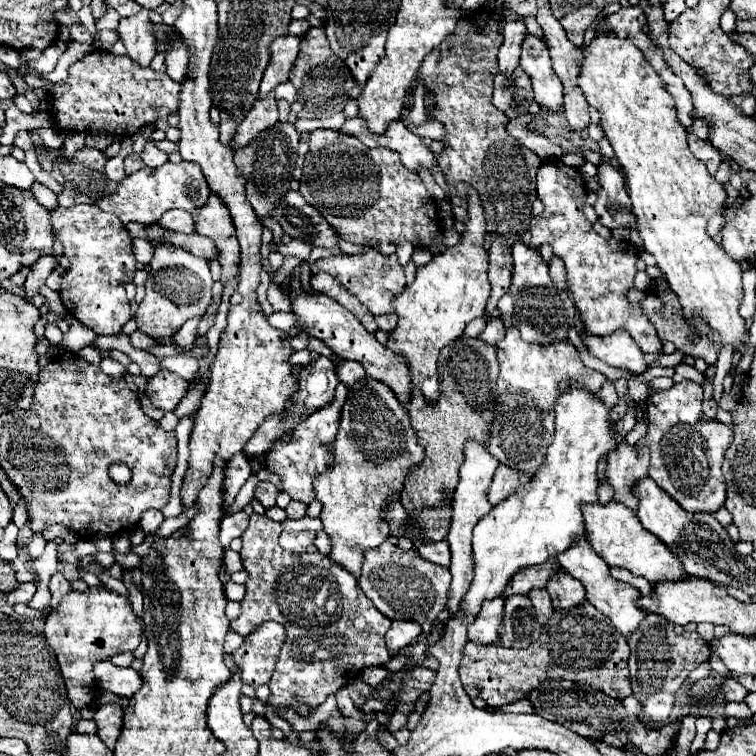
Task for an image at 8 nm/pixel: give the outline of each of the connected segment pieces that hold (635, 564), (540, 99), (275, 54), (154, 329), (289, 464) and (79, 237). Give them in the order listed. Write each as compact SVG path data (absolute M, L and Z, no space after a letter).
M608 502L606 506L586 504L582 512L586 520L586 540L610 566L626 568L634 576L642 576L652 584L678 582L688 578L686 570L682 568L682 562L674 556L674 552L670 552L670 548L666 548L666 544L662 544L662 540L658 540L654 534L646 532L638 516L630 512L630 508L618 502Z
M530 34L524 38L520 66L532 80L534 100L542 108L548 108L550 112L562 112L562 100L564 100L562 82L554 74L548 48L540 38Z
M284 36L274 40L270 46L270 64L264 70L264 78L260 84L260 94L258 96L268 96L278 84L288 80L288 72L294 66L294 60L298 56L298 36Z
M158 244L154 250L154 258L150 260L146 296L134 314L138 330L152 336L154 340L174 336L188 318L196 318L206 312L212 298L212 284L214 280L204 258L196 258L190 252L170 244Z
M338 384L334 400L326 408L318 408L306 420L302 420L294 428L294 438L290 444L286 444L266 456L266 468L280 476L282 490L288 492L292 496L292 500L310 504L316 498L314 486L312 486L314 478L318 478L322 472L328 472L334 466L334 436L338 432L338 416L340 416L346 396L348 396L348 386Z
M96 204L54 208L52 228L56 240L60 240L64 246L64 256L70 260L70 268L64 274L60 288L62 304L76 320L96 334L118 334L132 318L132 310L124 292L124 284L130 282L136 272L136 258L128 230L116 216L102 212Z

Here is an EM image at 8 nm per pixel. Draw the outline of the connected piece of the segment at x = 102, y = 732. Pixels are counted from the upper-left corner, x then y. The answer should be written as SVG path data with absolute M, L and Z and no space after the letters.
M104 704L96 710L94 722L98 724L98 736L108 748L114 748L118 732L122 730L122 708L116 704Z

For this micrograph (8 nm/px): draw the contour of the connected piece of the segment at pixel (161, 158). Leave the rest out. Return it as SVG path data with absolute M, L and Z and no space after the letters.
M150 142L144 146L140 158L142 158L142 162L144 162L148 168L158 168L158 166L162 166L164 162L168 162L166 152L158 150L158 148L156 148L154 144L150 144Z

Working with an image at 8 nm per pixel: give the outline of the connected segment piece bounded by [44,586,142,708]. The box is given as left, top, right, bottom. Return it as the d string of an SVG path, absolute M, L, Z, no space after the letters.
M106 586L102 588L88 588L86 594L70 592L62 598L60 606L52 610L52 614L44 622L44 636L48 644L54 648L66 690L68 700L76 708L84 708L94 700L96 694L96 678L94 678L94 664L100 660L110 660L122 652L134 652L140 644L142 624L136 622L132 614L130 600L110 592Z

